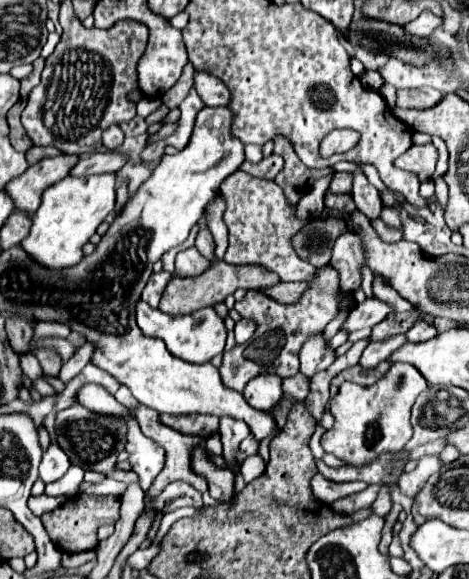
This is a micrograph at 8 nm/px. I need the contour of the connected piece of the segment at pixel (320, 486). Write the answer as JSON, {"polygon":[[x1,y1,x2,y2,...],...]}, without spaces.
{"polygon":[[316,473,312,479,312,493,314,497,318,497,318,501,322,503,334,503,340,497,358,493,362,489,366,489,368,485,362,481,350,481,350,483,334,483,330,479,326,479,322,473]]}

